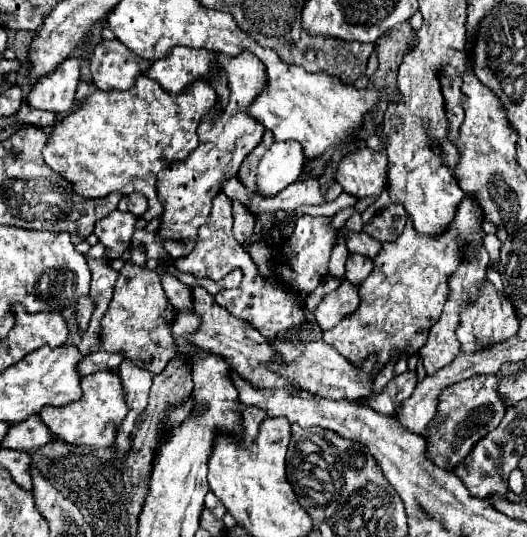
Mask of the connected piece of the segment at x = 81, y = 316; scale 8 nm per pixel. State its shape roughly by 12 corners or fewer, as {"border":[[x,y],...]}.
{"border":[[88,298],[78,302],[80,330],[88,328],[94,306]]}

